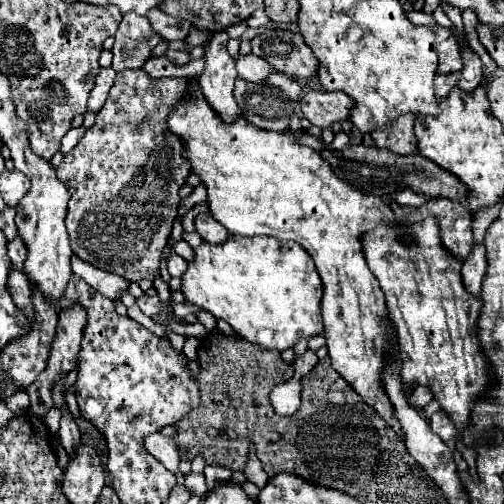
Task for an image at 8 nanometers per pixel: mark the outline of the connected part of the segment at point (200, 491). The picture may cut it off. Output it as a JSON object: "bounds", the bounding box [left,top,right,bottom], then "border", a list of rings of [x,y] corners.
{"bounds":[186,473,206,495],"border":[[[188,473],[186,475],[186,487],[196,493],[196,495],[206,495],[206,483],[204,483],[204,477],[202,475],[196,475],[196,473]]]}

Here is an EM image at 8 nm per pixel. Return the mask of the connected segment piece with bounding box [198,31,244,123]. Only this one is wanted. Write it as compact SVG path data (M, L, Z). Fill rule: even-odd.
M225 31L213 34L212 40L206 47L206 57L204 57L206 69L198 81L202 87L202 95L212 107L212 111L216 111L216 115L224 123L234 123L244 115L232 95L234 81L238 75L236 75L236 63L228 55L228 40Z

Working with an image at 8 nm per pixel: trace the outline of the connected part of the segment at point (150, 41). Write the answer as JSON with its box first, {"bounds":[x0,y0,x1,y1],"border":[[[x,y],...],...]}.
{"bounds":[114,13,162,71],"border":[[[124,13],[114,39],[114,71],[144,67],[152,55],[152,49],[162,41],[158,35],[154,35],[148,19],[138,13]]]}

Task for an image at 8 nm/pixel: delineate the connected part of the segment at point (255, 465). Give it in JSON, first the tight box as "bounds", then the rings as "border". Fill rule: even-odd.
{"bounds":[244,455,268,489],"border":[[[254,455],[248,459],[248,463],[246,463],[246,467],[244,467],[244,475],[246,475],[246,479],[248,479],[250,483],[254,483],[258,489],[262,489],[262,487],[268,483],[268,475],[264,473],[262,463],[260,463]]]}

